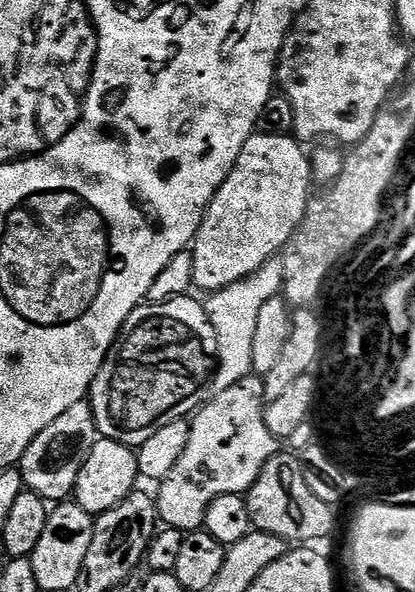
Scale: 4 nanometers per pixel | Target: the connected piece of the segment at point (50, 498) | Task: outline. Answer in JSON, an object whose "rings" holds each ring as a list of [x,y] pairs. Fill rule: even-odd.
{"rings":[[[87,400],[74,403],[70,411],[58,415],[58,419],[54,419],[46,431],[39,433],[34,443],[30,443],[30,447],[26,447],[20,456],[18,468],[24,477],[27,492],[37,493],[48,503],[67,502],[76,492],[78,471],[82,471],[82,463],[86,463],[97,439],[96,420],[91,404]]]}

